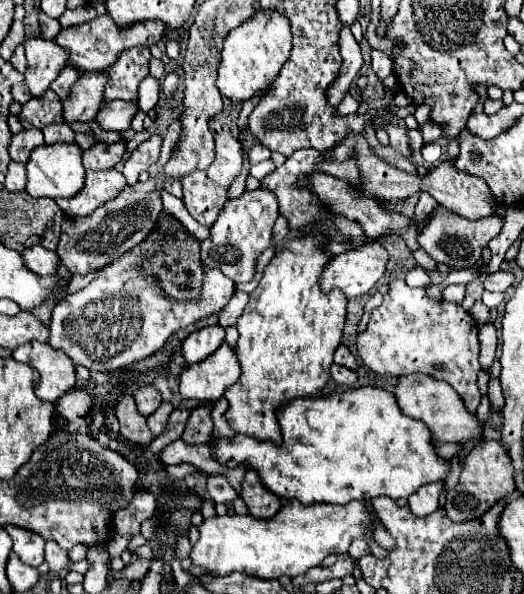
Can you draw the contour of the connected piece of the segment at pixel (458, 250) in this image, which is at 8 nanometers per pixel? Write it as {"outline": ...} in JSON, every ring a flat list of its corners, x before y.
{"outline":[[435,207,433,213,429,215,427,225,421,229,419,233,419,245,437,261,443,263,447,267,475,267,477,263,481,263,481,249,477,249,473,245,473,241,491,241,495,239,503,229,503,217,499,215,489,215,481,221,469,221,465,217,457,217,455,213,447,211,445,207]]}

